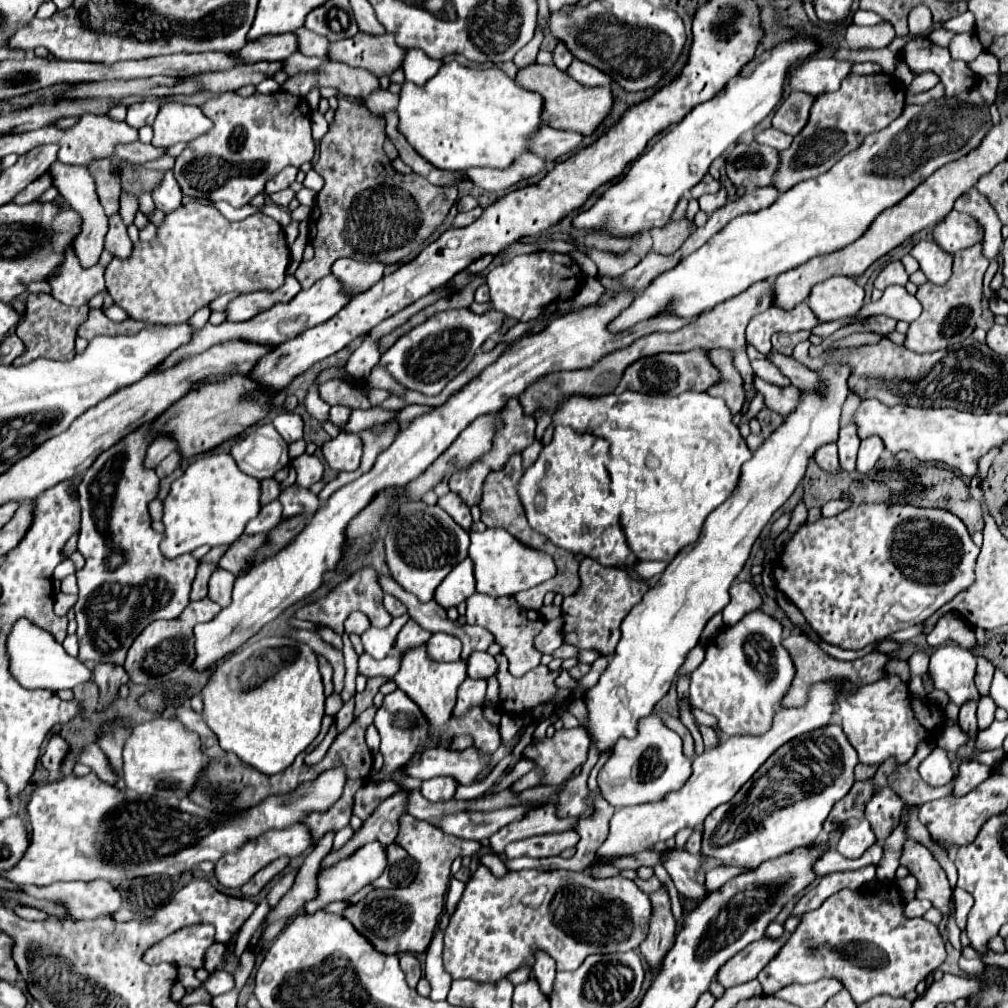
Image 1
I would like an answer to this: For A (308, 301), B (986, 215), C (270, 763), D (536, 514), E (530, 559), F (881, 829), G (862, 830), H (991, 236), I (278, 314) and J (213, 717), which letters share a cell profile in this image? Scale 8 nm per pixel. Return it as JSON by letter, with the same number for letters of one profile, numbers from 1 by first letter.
{"A":1,"B":2,"C":3,"D":4,"E":5,"F":6,"G":7,"H":2,"I":1,"J":3}

